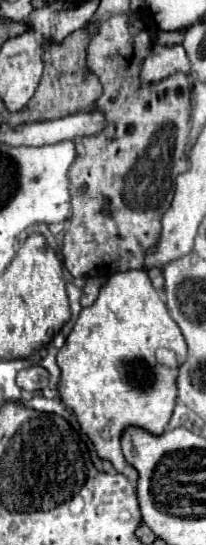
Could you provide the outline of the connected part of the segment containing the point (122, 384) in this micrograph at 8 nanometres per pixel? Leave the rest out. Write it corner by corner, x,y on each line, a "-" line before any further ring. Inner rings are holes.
124,271
108,277
94,305
80,311
74,329
58,351
58,367
62,371
58,393
62,403
72,409
80,429
94,443
98,457
110,461
130,483
138,481
138,471
122,455
122,433
128,427
140,427
152,435
162,435
178,397
178,367
158,365
154,353
160,347
176,353
178,367
184,363
184,335
152,287
148,273
-
106,425
110,425
110,439
100,435

